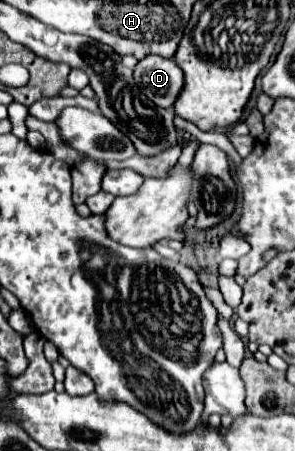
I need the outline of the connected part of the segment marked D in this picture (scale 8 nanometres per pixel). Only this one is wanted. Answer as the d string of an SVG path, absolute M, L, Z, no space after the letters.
M149 54L133 68L139 90L157 106L171 108L183 88L183 72L171 58Z

